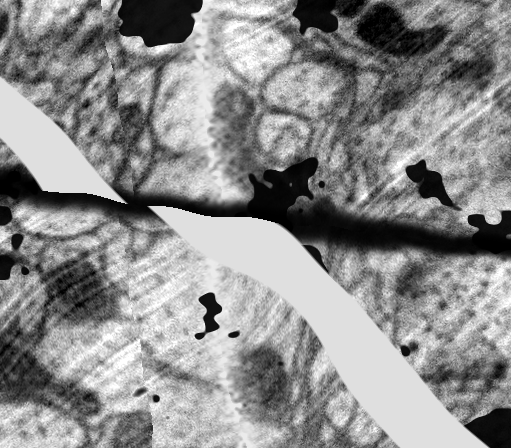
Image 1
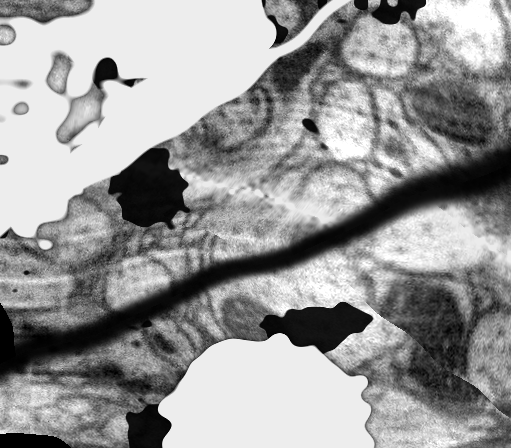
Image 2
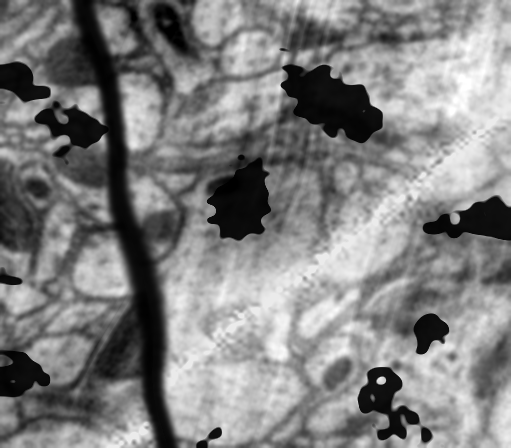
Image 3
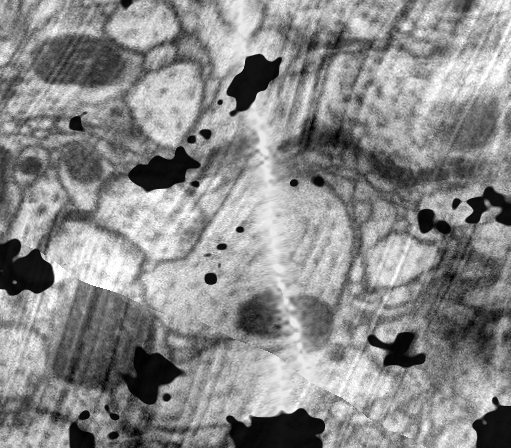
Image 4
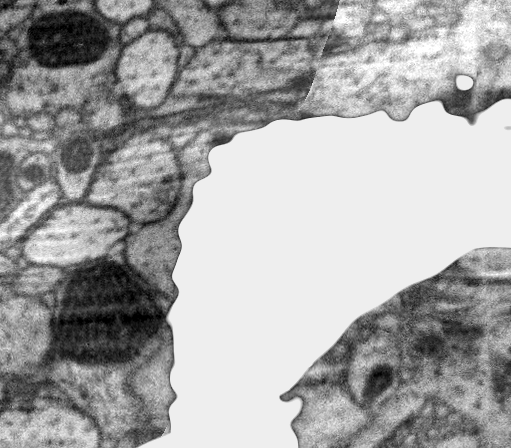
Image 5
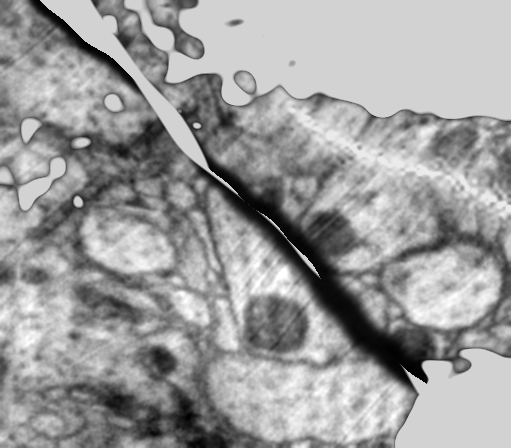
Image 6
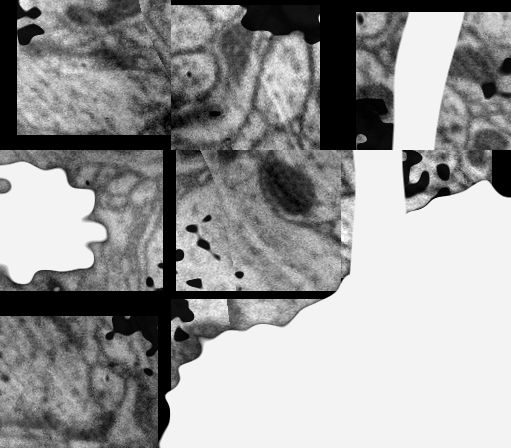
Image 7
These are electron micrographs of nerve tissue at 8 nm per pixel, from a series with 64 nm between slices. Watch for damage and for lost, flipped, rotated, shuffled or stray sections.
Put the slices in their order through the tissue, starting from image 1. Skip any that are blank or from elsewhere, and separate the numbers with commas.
1, 7, 2, 6, 3, 5, 4

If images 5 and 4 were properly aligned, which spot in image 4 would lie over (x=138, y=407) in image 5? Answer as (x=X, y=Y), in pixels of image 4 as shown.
(x=125, y=421)

